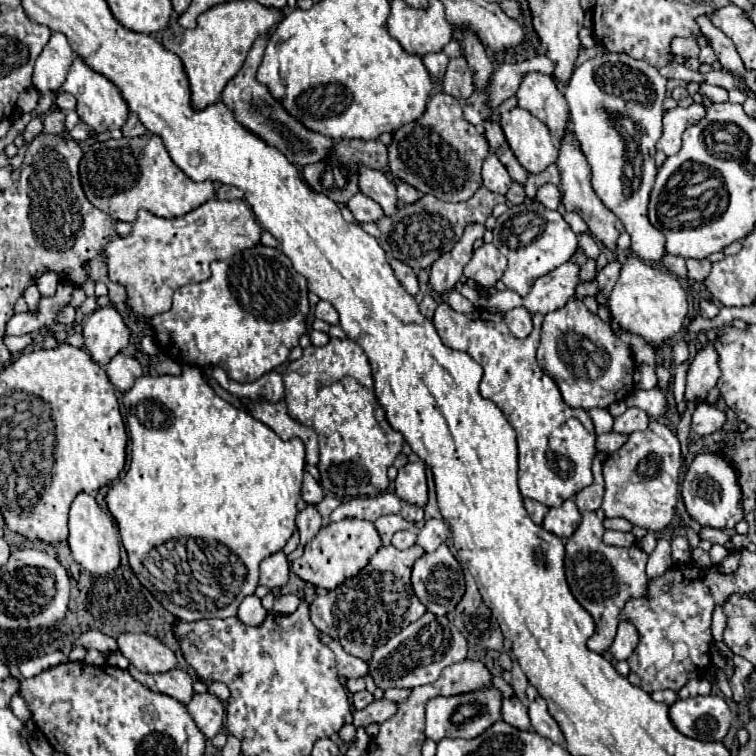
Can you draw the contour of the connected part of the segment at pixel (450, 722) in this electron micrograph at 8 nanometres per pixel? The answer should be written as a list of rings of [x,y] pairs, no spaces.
[[[495,688],[459,694],[459,696],[451,696],[451,698],[437,696],[427,702],[425,736],[431,738],[433,742],[443,740],[445,736],[449,736],[449,738],[475,738],[481,732],[485,732],[491,724],[495,724],[499,718],[501,718],[501,694]]]

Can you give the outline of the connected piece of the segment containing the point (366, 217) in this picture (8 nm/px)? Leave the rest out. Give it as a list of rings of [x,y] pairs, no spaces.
[[[357,192],[347,202],[347,208],[353,212],[353,216],[355,216],[357,222],[377,222],[383,216],[381,206],[375,200],[371,200],[365,194],[361,194],[361,192]]]

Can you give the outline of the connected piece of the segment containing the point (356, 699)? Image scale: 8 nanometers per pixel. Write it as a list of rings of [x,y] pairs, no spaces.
[[[367,690],[353,694],[353,706],[355,706],[357,710],[363,710],[363,708],[369,706],[373,700],[375,700],[375,696],[373,696],[371,692],[367,692]]]

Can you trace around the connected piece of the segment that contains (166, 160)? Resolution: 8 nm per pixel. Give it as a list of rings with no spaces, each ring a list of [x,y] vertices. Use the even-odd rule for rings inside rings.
[[[145,134],[141,138],[111,138],[107,142],[95,142],[85,148],[79,172],[83,190],[93,206],[107,212],[115,220],[135,222],[141,208],[161,218],[183,216],[215,196],[213,182],[193,182],[175,162],[163,146],[157,134]],[[133,140],[141,140],[131,144]]]

